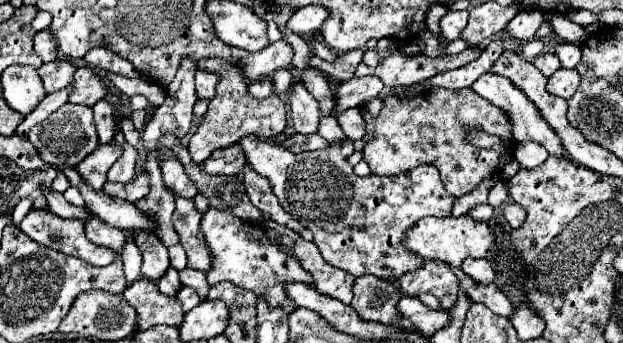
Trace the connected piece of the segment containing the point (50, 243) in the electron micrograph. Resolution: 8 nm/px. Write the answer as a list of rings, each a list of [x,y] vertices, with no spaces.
[[[32,209],[20,223],[18,223],[18,229],[28,235],[32,241],[44,245],[44,247],[50,247],[50,249],[56,249],[64,255],[74,255],[74,257],[80,257],[84,259],[86,263],[90,265],[96,265],[96,267],[106,267],[110,265],[118,253],[112,253],[112,249],[104,249],[102,245],[96,245],[92,241],[88,241],[86,233],[84,233],[84,221],[76,221],[76,219],[62,219],[62,217],[56,217],[54,213],[46,211],[46,209]]]

